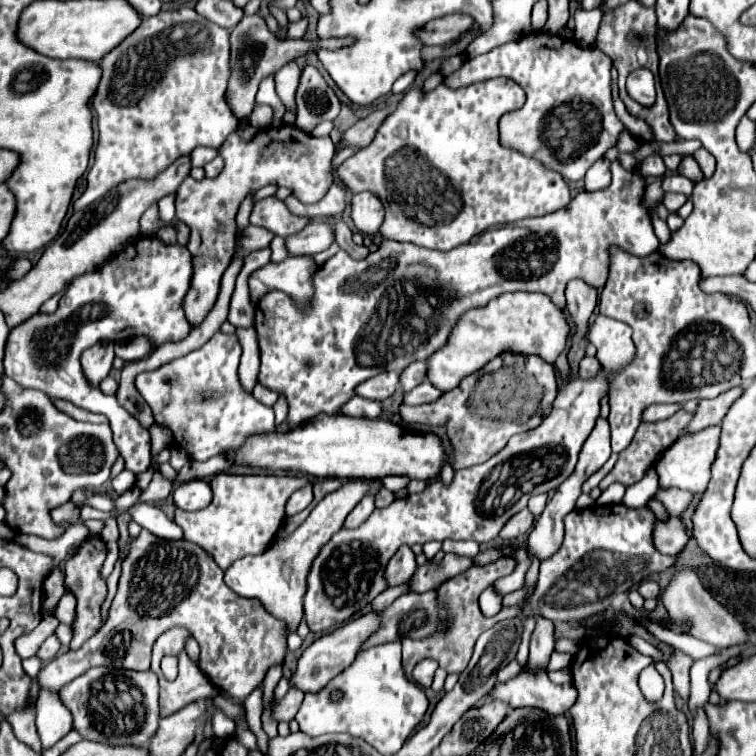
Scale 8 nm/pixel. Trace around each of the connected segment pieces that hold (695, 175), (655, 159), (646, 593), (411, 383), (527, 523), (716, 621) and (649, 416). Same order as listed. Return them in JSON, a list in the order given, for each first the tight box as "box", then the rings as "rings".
[{"box":[677,155,703,181],"rings":[[[685,155],[683,161],[679,163],[679,169],[677,169],[677,171],[679,171],[681,175],[693,179],[693,181],[701,181],[701,179],[703,179],[703,173],[701,173],[697,161],[693,159],[693,155]]]},{"box":[639,155,667,177],"rings":[[[651,155],[639,163],[639,173],[643,177],[663,177],[667,167],[663,165],[663,159],[659,155]]]},{"box":[639,581,659,599],"rings":[[[643,581],[639,585],[639,593],[645,597],[645,599],[657,599],[659,597],[659,583],[657,581]]]},{"box":[399,361,427,391],"rings":[[[415,361],[415,363],[411,363],[411,365],[407,365],[407,367],[403,369],[403,373],[399,375],[399,377],[401,377],[399,383],[401,383],[401,387],[403,387],[405,391],[411,391],[413,387],[417,387],[421,381],[427,379],[425,373],[427,373],[425,361]]]},{"box":[499,509,535,541],"rings":[[[523,509],[523,511],[519,511],[517,515],[513,515],[513,517],[507,521],[507,525],[501,529],[499,537],[505,539],[505,541],[517,539],[517,537],[525,535],[525,533],[533,527],[533,521],[535,521],[535,519],[533,519],[531,511],[529,511],[529,509]]]},{"box":[661,569,749,649],"rings":[[[681,569],[673,575],[673,579],[669,581],[669,585],[663,589],[661,593],[661,601],[665,605],[665,609],[669,611],[669,617],[679,621],[679,619],[691,619],[693,621],[693,629],[691,635],[697,639],[703,639],[711,645],[715,645],[717,649],[727,649],[727,647],[735,647],[735,645],[745,645],[749,643],[749,635],[745,631],[745,627],[735,619],[735,615],[731,615],[701,583],[699,575],[693,569]]]},{"box":[643,405,681,421],"rings":[[[651,405],[643,413],[643,421],[663,421],[671,415],[675,415],[681,409],[681,405]]]}]

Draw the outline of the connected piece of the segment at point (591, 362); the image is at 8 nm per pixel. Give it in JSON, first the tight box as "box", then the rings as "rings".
{"box":[579,357,603,379],"rings":[[[585,357],[579,367],[581,367],[581,377],[589,377],[589,379],[599,375],[599,371],[603,369],[603,367],[599,367],[597,357]]]}

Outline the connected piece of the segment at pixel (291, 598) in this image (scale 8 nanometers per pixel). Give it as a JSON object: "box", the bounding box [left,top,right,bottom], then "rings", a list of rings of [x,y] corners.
{"box":[225,481,381,635],"rings":[[[379,481],[343,483],[341,489],[329,493],[323,501],[319,501],[317,507],[311,511],[311,515],[295,531],[291,531],[285,537],[275,537],[273,543],[269,543],[269,547],[261,555],[245,555],[243,559],[237,559],[225,571],[227,587],[239,597],[257,599],[267,613],[285,623],[285,635],[295,633],[303,619],[303,595],[307,591],[307,573],[311,569],[313,559],[319,555],[321,547],[343,527],[345,517],[363,499],[363,495],[367,493],[375,495],[379,489],[381,489]]]}

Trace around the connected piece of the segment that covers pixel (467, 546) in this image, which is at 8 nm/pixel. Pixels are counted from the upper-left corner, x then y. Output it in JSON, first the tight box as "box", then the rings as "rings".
{"box":[443,541,479,557],"rings":[[[443,541],[443,552],[455,553],[459,557],[475,557],[479,550],[479,544],[475,541]]]}

